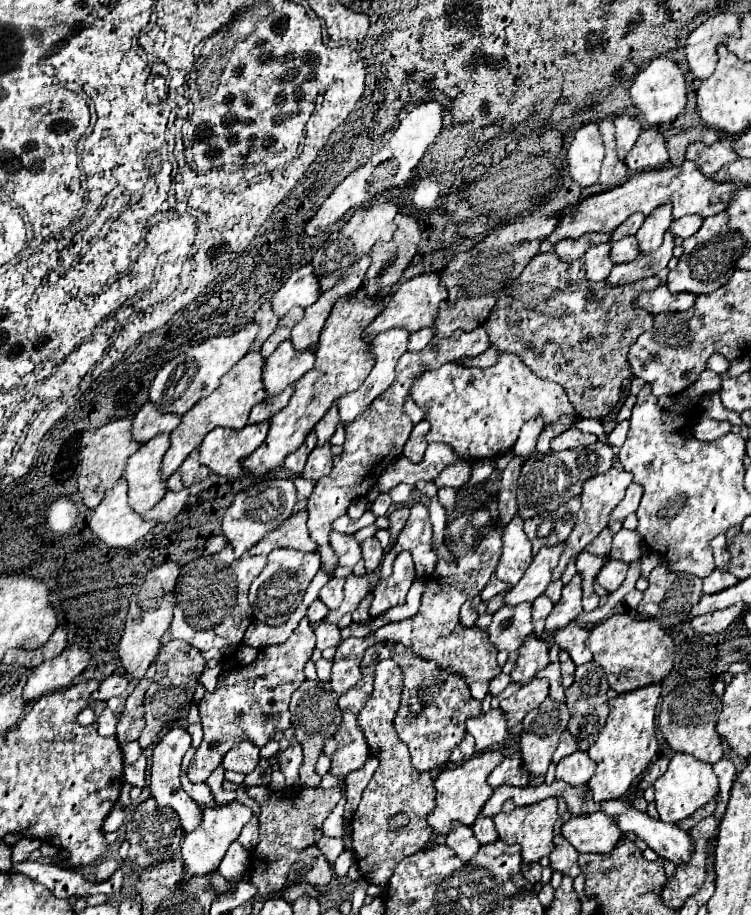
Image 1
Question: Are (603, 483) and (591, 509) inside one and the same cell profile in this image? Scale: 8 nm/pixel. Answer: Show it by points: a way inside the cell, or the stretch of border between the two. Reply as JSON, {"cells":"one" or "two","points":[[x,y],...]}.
{"cells":"one","points":[[591,494]]}

